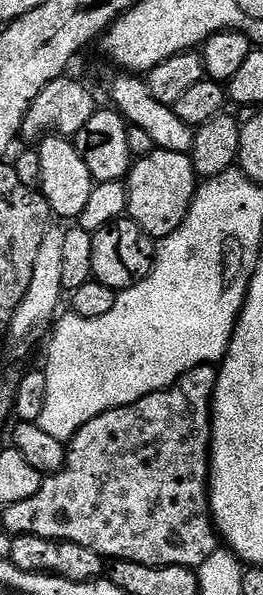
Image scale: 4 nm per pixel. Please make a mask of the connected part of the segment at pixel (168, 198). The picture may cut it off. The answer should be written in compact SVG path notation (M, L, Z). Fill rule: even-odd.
M156 150L147 156L138 157L125 177L127 185L127 216L156 241L165 239L185 218L195 197L197 177L195 163L186 152Z

